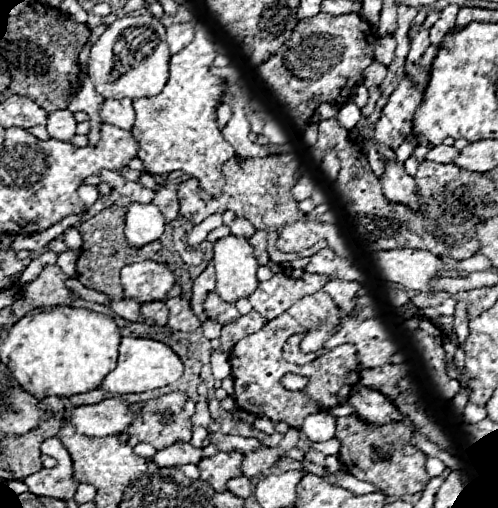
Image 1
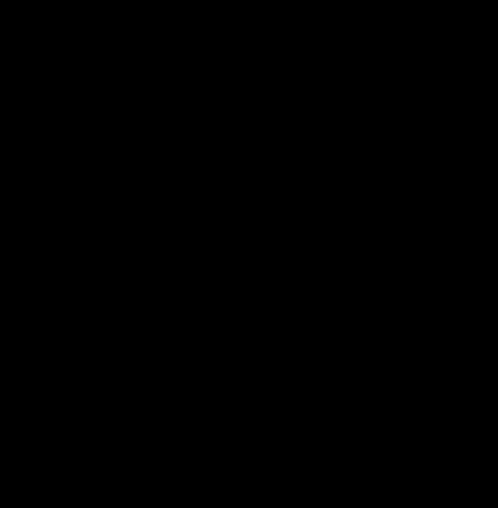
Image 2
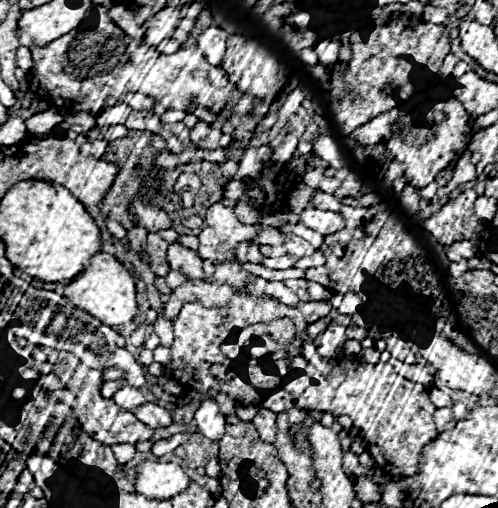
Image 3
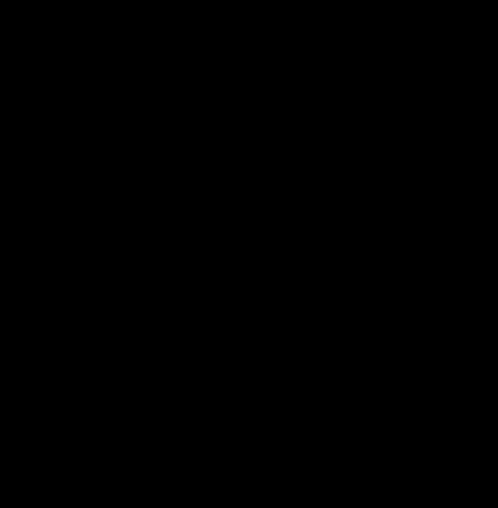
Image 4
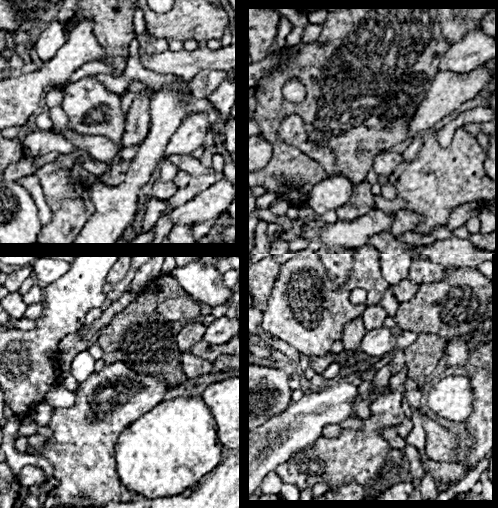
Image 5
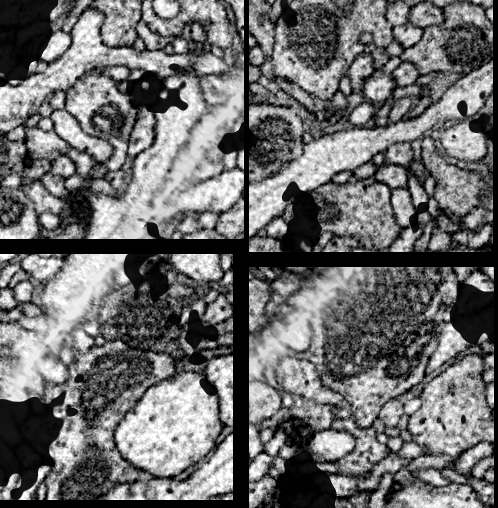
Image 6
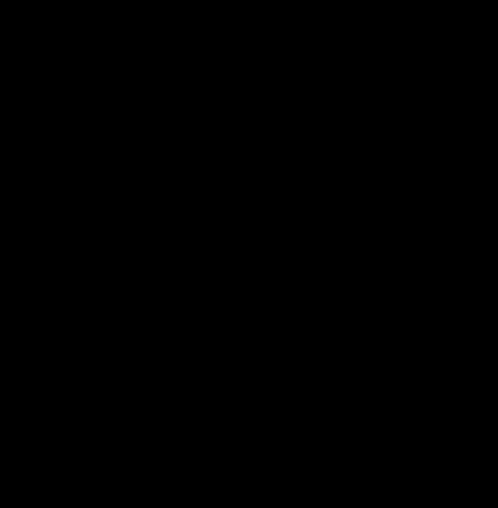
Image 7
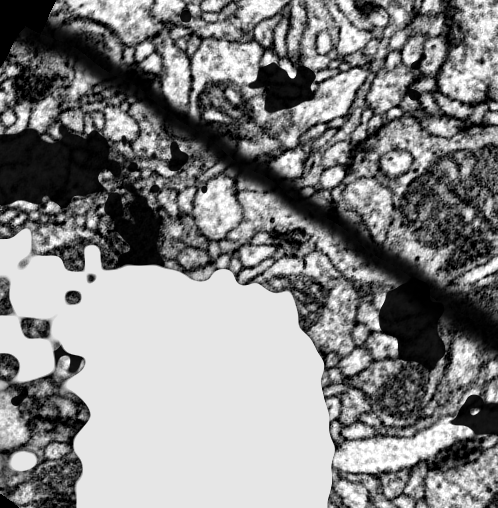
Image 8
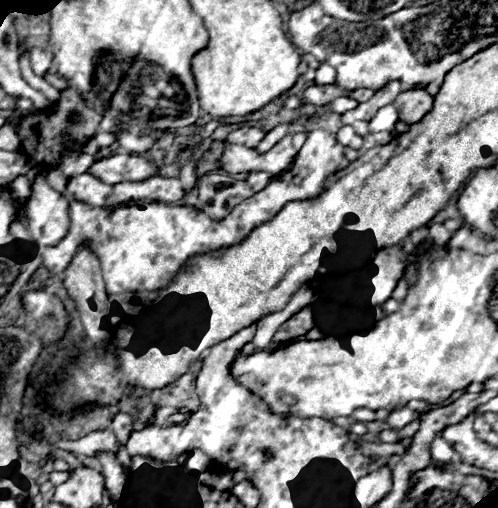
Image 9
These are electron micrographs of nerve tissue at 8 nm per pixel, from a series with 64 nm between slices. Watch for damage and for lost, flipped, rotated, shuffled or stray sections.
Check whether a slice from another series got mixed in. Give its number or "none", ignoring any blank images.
9

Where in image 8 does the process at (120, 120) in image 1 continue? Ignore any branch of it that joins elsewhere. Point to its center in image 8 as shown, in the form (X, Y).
(118, 126)

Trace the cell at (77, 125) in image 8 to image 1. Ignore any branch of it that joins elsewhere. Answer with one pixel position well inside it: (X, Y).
(61, 126)

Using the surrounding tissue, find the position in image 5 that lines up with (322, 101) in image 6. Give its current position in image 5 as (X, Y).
(315, 356)

